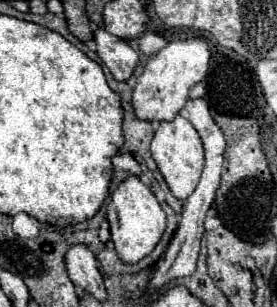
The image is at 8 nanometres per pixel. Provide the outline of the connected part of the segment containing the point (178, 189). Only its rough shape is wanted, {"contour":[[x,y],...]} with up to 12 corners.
{"contour":[[182,116],[160,122],[152,158],[184,202],[204,168],[204,146]]}

